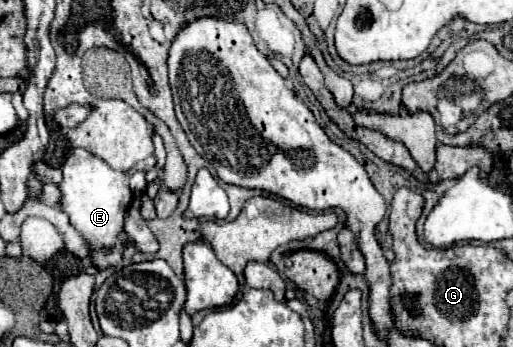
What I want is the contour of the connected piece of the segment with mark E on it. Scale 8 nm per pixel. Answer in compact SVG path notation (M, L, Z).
M76 148L63 162L63 180L59 182L61 190L61 208L69 216L69 222L77 228L77 232L89 242L89 250L92 250L91 260L99 270L115 267L122 262L123 246L119 232L123 230L123 218L129 210L129 204L133 200L133 192L129 188L129 176L135 170L149 170L155 166L155 156L139 162L129 172L117 172L109 168L101 158L93 156L91 152Z

